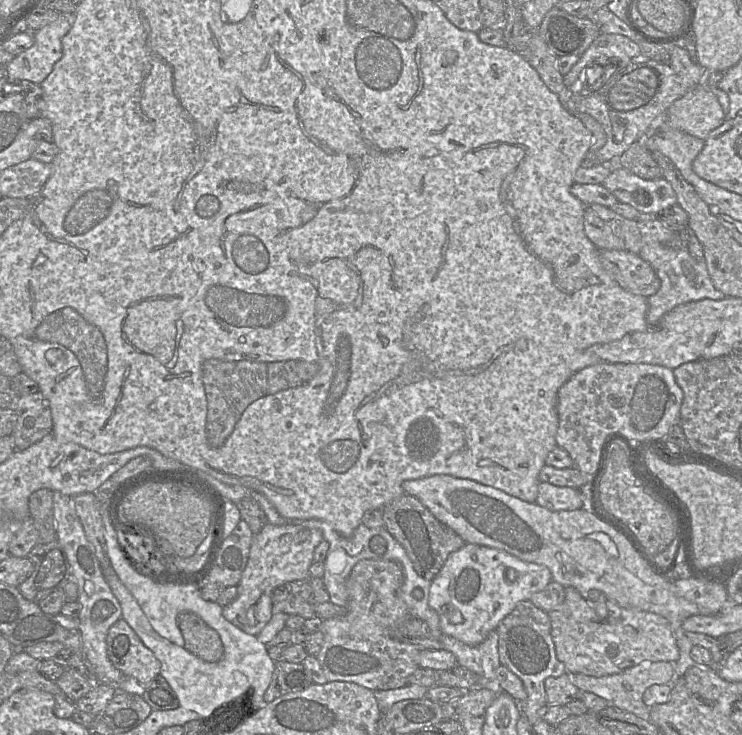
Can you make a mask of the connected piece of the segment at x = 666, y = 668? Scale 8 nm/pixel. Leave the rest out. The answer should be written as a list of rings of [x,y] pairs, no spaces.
[[[643,661],[635,666],[625,669],[624,671],[602,676],[593,677],[584,674],[571,674],[571,680],[581,692],[594,693],[609,702],[609,705],[616,706],[620,709],[633,713],[642,718],[649,719],[649,710],[643,702],[643,693],[652,685],[670,684],[675,680],[676,673],[674,663],[668,661]]]

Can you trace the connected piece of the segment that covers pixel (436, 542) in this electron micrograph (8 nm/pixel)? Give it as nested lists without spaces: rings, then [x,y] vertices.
[[[404,493],[385,504],[382,514],[386,529],[403,546],[416,573],[426,580],[432,581],[449,555],[466,544],[454,530],[441,523],[417,497],[410,494]]]

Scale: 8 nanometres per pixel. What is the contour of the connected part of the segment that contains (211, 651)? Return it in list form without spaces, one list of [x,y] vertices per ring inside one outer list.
[[[183,611],[177,615],[184,648],[205,662],[218,662],[224,655],[224,646],[218,632],[198,614]]]

